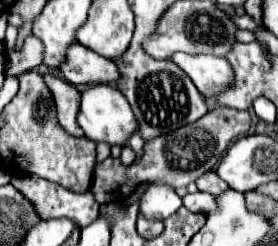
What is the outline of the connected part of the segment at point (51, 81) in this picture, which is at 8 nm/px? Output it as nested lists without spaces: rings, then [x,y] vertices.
[[[44,75],[44,81],[54,95],[56,109],[58,109],[58,121],[62,129],[74,137],[86,137],[76,123],[76,113],[80,105],[80,93],[76,91],[76,87],[54,75]]]

